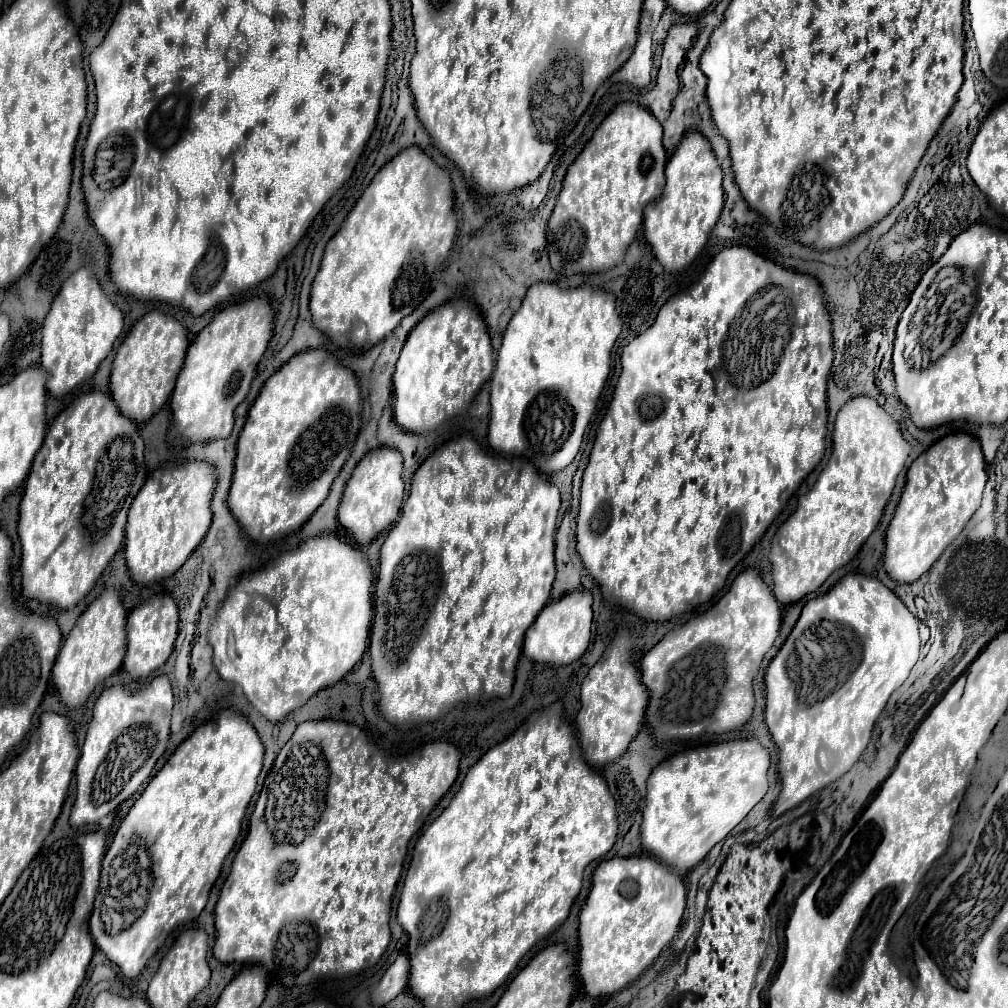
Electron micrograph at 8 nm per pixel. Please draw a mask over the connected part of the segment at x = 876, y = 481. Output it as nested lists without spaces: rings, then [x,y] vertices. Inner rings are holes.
[[[853,397],[839,409],[833,431],[833,453],[827,467],[821,471],[813,489],[799,499],[797,511],[777,529],[771,541],[771,551],[769,551],[769,561],[773,565],[771,579],[773,579],[773,593],[779,603],[783,605],[797,603],[801,597],[819,589],[833,571],[841,569],[857,555],[861,545],[867,541],[867,537],[873,533],[879,519],[883,517],[883,509],[889,503],[895,479],[905,467],[909,451],[911,445],[903,439],[899,425],[891,419],[891,415],[883,407],[879,407],[875,399]]]

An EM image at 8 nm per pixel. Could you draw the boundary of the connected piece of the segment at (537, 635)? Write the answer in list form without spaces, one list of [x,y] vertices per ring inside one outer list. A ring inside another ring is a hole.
[[[571,591],[567,597],[545,605],[539,613],[531,629],[525,633],[523,655],[537,663],[551,663],[551,665],[569,665],[579,659],[591,639],[591,621],[593,621],[593,597],[589,591]]]

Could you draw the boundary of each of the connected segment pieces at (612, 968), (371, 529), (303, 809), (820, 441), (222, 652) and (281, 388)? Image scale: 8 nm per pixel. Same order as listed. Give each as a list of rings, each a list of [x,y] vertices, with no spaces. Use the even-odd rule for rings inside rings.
[[[613,857],[593,873],[593,887],[579,913],[579,975],[587,995],[611,995],[635,981],[673,939],[683,911],[685,885],[653,857]]]
[[[377,447],[369,451],[355,467],[351,479],[347,481],[347,489],[343,493],[343,501],[339,505],[339,523],[351,533],[351,537],[365,545],[383,529],[387,529],[399,517],[399,509],[403,505],[405,483],[401,479],[403,459],[395,447]]]
[[[333,719],[301,723],[295,729],[293,737],[287,741],[287,745],[281,749],[281,753],[277,755],[273,769],[269,771],[263,783],[263,789],[255,803],[255,811],[249,819],[249,837],[243,841],[241,849],[237,851],[231,865],[231,873],[221,889],[221,897],[215,907],[217,941],[213,947],[213,955],[223,963],[263,965],[267,967],[271,979],[283,985],[305,985],[325,973],[353,973],[357,969],[375,965],[391,941],[391,931],[389,931],[391,897],[403,871],[407,843],[421,829],[431,809],[455,783],[457,775],[459,775],[459,749],[449,741],[433,741],[404,756],[388,757],[377,749],[377,745],[369,741],[359,726],[354,724],[333,721]]]
[[[727,247],[727,249],[719,251],[701,276],[699,281],[689,287],[687,291],[673,295],[659,309],[659,313],[655,317],[655,323],[623,349],[623,353],[621,353],[621,375],[619,375],[619,381],[615,385],[615,393],[613,393],[609,411],[607,411],[605,419],[599,423],[599,433],[595,437],[591,457],[589,457],[587,469],[583,473],[583,483],[581,483],[581,505],[579,505],[579,517],[577,517],[577,551],[579,551],[581,559],[583,559],[583,565],[589,571],[589,575],[601,585],[605,603],[627,607],[627,609],[639,613],[641,617],[645,617],[649,621],[667,621],[667,619],[671,619],[675,615],[681,615],[681,613],[685,613],[685,611],[689,611],[689,609],[693,609],[697,605],[707,603],[725,585],[725,579],[731,573],[731,569],[749,553],[749,549],[757,543],[757,539],[761,539],[761,535],[767,531],[767,527],[773,523],[773,519],[781,513],[781,509],[785,507],[789,497],[797,491],[797,487],[803,483],[803,479],[817,467],[817,463],[823,459],[823,453],[825,453],[825,433],[827,433],[827,395],[825,395],[825,391],[827,391],[827,377],[829,377],[831,363],[833,363],[833,327],[831,327],[831,315],[829,315],[827,301],[825,301],[825,295],[823,295],[823,289],[821,289],[819,281],[815,277],[811,277],[811,275],[803,275],[803,273],[797,273],[797,271],[789,273],[787,269],[775,265],[773,261],[763,259],[761,255],[751,251],[749,247]],[[761,295],[767,295],[771,299],[771,303],[765,305],[765,307],[757,305],[755,301]],[[789,341],[791,341],[791,353],[785,355],[785,347],[789,345]]]
[[[319,533],[319,537],[309,537],[307,541],[303,541],[299,547],[281,553],[273,563],[269,563],[263,569],[257,569],[251,573],[251,577],[239,577],[237,583],[229,589],[227,597],[219,603],[209,627],[207,627],[207,643],[213,647],[213,665],[219,673],[219,677],[223,681],[231,681],[235,685],[241,685],[247,701],[271,723],[281,721],[283,717],[287,717],[291,711],[297,711],[301,705],[305,705],[319,689],[329,687],[337,681],[341,681],[353,667],[357,661],[361,661],[363,651],[367,647],[367,639],[369,639],[369,629],[373,623],[373,571],[369,565],[369,559],[365,557],[365,553],[349,539],[337,537],[335,533]]]
[[[309,349],[309,351],[303,351],[303,353],[297,353],[295,357],[291,357],[275,375],[271,375],[261,393],[257,395],[255,403],[251,405],[249,413],[247,413],[247,421],[245,421],[245,427],[239,435],[239,443],[237,443],[237,457],[235,457],[235,473],[233,473],[233,485],[231,485],[231,491],[229,491],[229,509],[231,513],[235,515],[235,519],[239,521],[239,525],[243,527],[245,535],[253,541],[253,543],[267,543],[267,541],[273,541],[277,537],[283,537],[283,535],[291,535],[295,533],[297,529],[301,529],[301,525],[315,513],[315,509],[325,501],[329,489],[331,489],[331,483],[335,481],[335,477],[339,475],[339,469],[343,467],[343,463],[347,461],[353,445],[355,445],[355,439],[357,439],[357,433],[359,433],[359,425],[361,425],[361,389],[359,389],[359,381],[355,377],[355,373],[351,369],[347,369],[345,365],[341,365],[329,351],[325,349]]]

